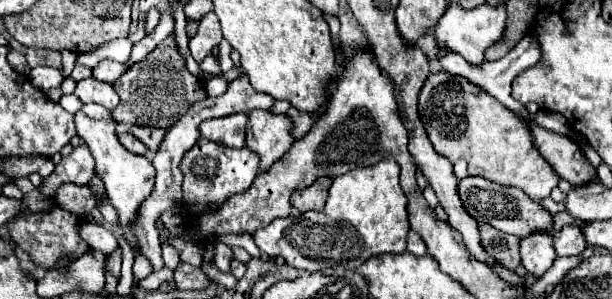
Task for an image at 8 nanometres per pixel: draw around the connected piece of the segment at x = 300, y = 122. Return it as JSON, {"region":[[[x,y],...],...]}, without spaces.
{"region":[[[292,106],[286,112],[286,115],[293,123],[291,132],[295,140],[304,137],[313,124],[313,119],[309,114],[299,111]]]}

